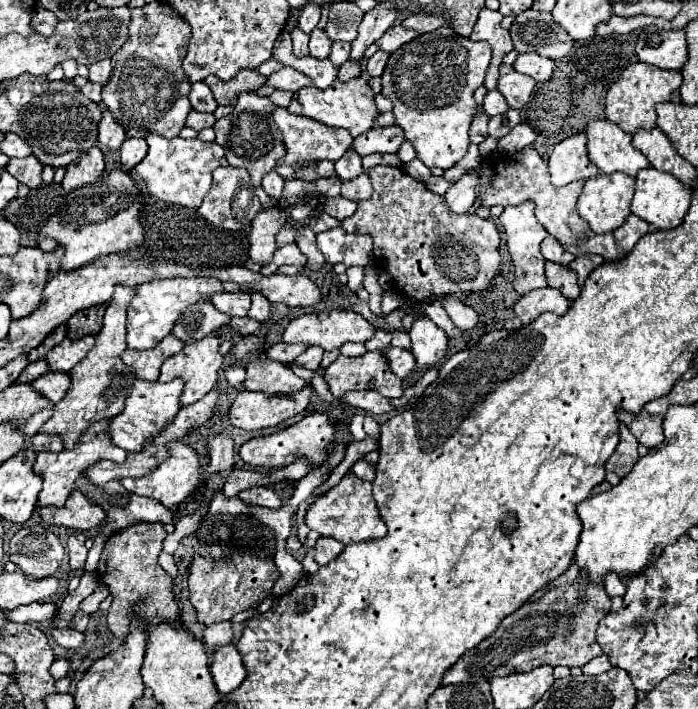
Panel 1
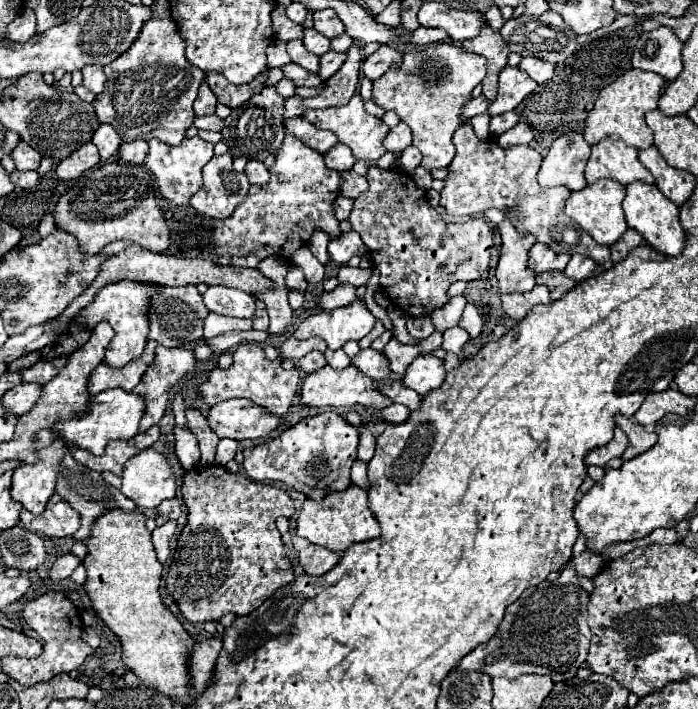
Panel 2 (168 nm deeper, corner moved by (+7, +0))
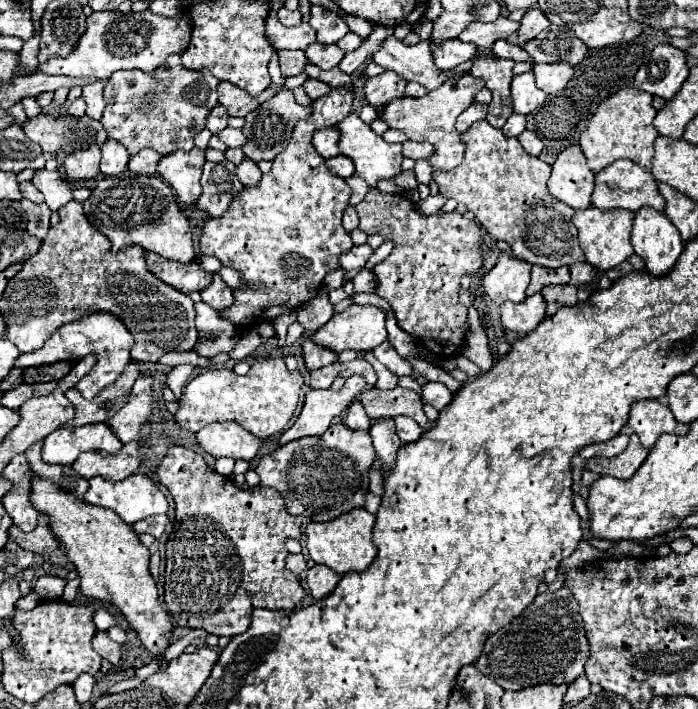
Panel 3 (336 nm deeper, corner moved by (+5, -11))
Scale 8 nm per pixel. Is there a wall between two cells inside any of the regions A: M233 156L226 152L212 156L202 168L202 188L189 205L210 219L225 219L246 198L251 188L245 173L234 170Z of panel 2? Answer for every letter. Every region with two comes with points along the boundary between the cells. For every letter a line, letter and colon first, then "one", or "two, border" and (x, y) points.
A: one

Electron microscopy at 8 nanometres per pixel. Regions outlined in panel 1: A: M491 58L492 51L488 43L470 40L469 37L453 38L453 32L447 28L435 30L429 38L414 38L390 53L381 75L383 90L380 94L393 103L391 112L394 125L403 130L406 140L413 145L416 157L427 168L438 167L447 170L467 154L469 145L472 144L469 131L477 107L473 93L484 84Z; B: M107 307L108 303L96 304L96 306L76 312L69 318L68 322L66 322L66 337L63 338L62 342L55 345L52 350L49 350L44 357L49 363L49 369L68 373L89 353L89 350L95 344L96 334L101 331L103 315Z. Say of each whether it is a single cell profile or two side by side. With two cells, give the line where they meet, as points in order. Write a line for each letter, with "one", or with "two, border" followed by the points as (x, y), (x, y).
A: one
B: two, border (95, 335), (83, 335), (77, 339), (66, 337)

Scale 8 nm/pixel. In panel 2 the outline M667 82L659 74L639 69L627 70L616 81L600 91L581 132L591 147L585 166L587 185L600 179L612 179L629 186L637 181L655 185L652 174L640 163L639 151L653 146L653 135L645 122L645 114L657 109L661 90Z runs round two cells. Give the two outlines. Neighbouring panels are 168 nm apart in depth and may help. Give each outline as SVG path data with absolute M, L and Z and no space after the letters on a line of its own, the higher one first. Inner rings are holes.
M639 69L627 70L598 94L581 132L584 141L591 147L605 138L622 140L627 146L639 151L653 146L653 135L645 122L645 114L657 109L660 89L664 85L667 85L667 82L659 74Z
M605 138L591 146L590 157L585 166L587 185L600 179L612 179L629 186L637 181L655 185L652 174L640 163L639 150L627 146L622 140Z

